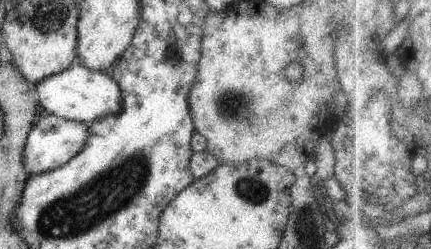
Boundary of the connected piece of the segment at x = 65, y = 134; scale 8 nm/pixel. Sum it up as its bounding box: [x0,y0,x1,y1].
[23,113,89,175]

